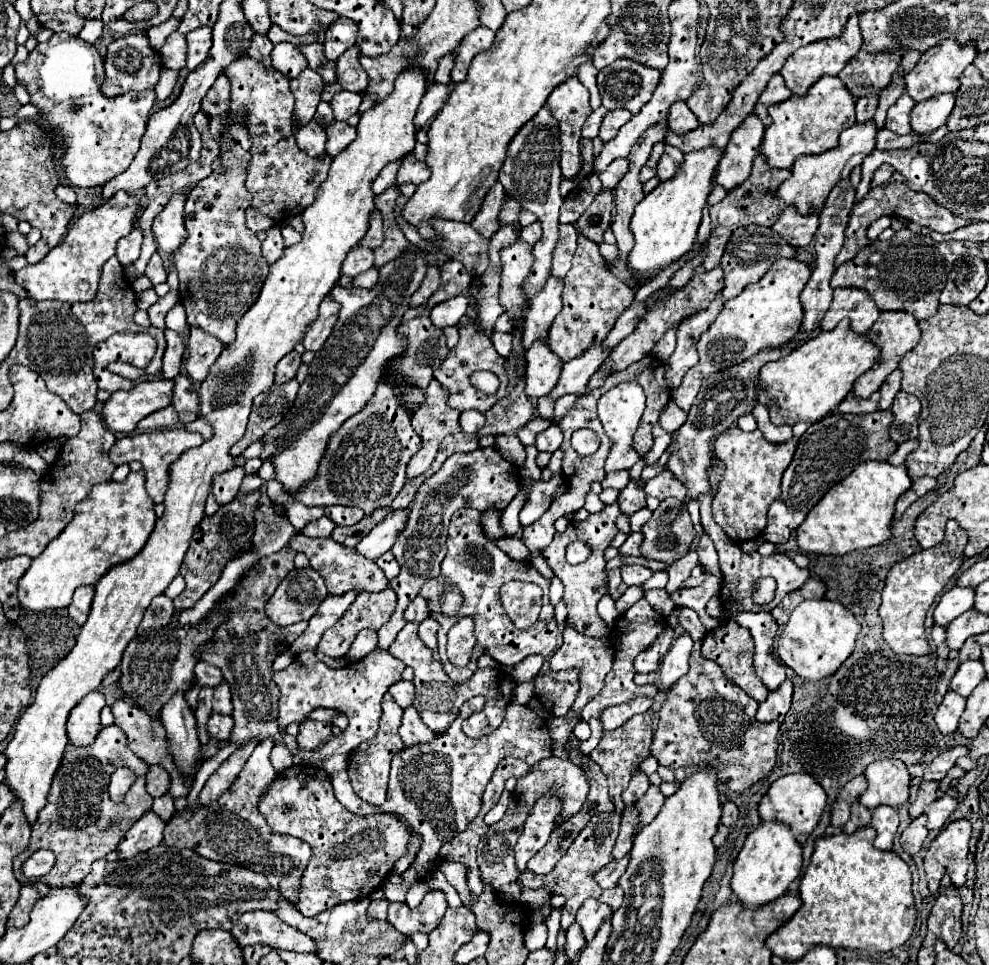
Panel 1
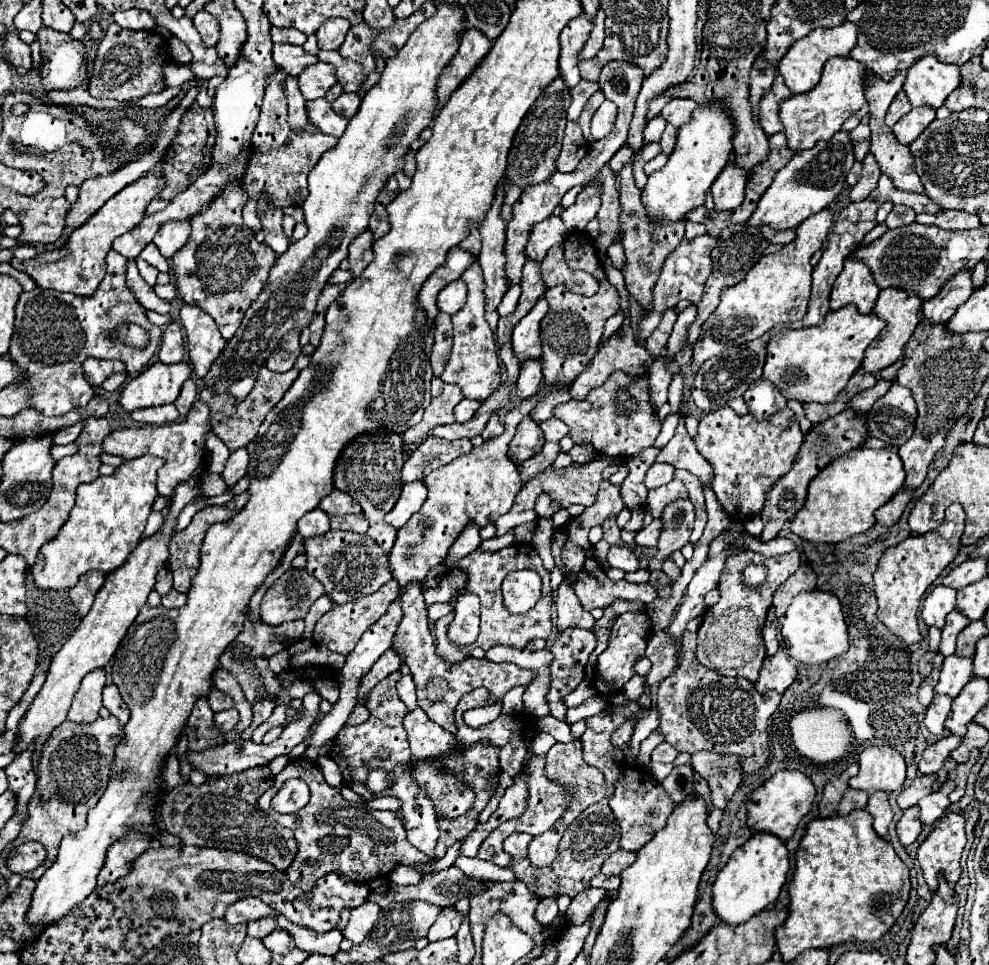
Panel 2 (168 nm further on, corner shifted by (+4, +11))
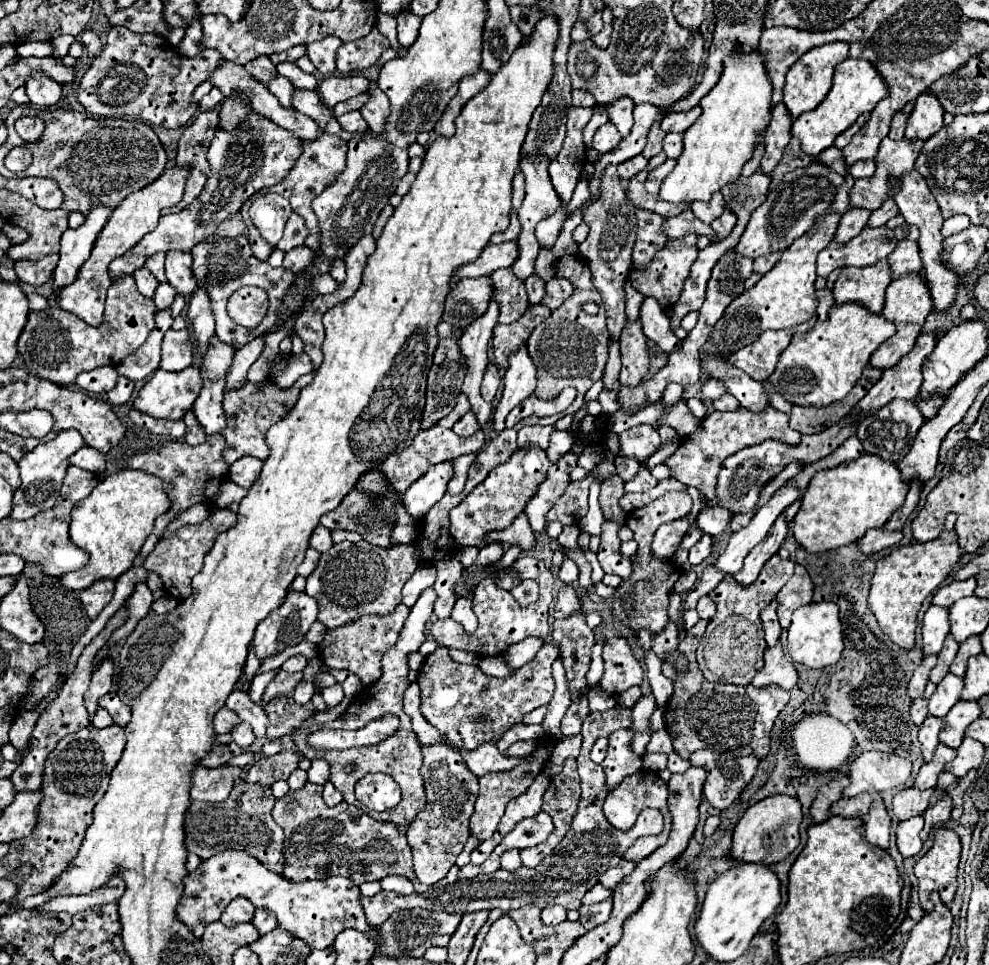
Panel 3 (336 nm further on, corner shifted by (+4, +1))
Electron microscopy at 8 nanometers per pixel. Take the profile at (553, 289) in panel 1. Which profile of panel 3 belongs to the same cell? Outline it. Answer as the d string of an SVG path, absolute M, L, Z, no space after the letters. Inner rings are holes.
M521 343L521 347L513 351L513 355L509 355L509 369L505 373L505 389L493 411L495 431L505 429L503 423L505 423L507 413L535 391L535 381L537 381L537 369L533 367L533 361L529 359L527 343Z

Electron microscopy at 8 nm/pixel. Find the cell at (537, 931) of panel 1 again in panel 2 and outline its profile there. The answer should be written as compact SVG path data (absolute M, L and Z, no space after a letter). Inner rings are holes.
M547 897L547 899L541 899L541 901L539 901L537 911L535 911L537 921L541 921L543 925L545 925L545 923L549 925L557 915L559 915L559 909L557 909L557 897Z

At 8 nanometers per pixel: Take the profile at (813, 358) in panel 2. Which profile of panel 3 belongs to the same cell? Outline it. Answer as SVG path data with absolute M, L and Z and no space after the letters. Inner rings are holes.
M857 303L833 307L827 321L817 323L807 333L793 335L789 347L781 351L781 359L767 381L793 405L827 407L833 401L841 401L853 389L867 367L871 353L893 333L895 325L891 321L883 315L869 313Z

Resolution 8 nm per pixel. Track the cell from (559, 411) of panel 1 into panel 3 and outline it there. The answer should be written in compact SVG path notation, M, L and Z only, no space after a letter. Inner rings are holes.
M687 235L687 237L681 237L681 239L669 239L667 247L657 253L657 257L649 263L649 267L645 271L631 269L629 279L633 281L633 287L637 291L643 291L643 295L655 297L657 303L661 305L661 309L665 309L665 311L675 307L679 297L681 297L685 279L691 273L691 265L695 263L695 259L699 255L699 249L695 247L695 243L697 243L697 235Z

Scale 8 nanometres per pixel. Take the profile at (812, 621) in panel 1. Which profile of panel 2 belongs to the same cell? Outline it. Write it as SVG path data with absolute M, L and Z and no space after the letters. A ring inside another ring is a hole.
M825 591L799 593L785 613L781 627L783 641L787 645L789 657L799 663L827 663L833 657L839 657L847 649L847 623L841 611L841 603L835 595Z

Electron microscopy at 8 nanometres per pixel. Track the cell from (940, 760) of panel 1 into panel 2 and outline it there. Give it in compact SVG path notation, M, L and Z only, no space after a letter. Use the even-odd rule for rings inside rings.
M947 735L947 737L939 739L935 745L927 747L927 749L923 751L921 761L919 761L919 771L921 771L921 775L937 773L937 771L943 767L945 759L949 757L949 753L959 747L959 743L961 743L961 737L957 737L957 735Z

